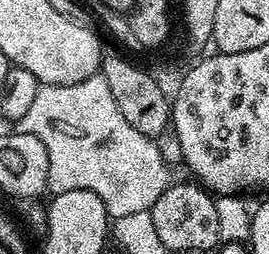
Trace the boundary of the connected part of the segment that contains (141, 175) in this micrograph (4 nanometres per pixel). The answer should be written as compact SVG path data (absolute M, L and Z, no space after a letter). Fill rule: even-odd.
M99 74L71 86L42 84L19 128L35 134L47 146L49 188L54 193L91 190L99 194L110 217L150 211L159 194L170 186L169 168L157 149L158 141L139 134L123 118L111 89Z

